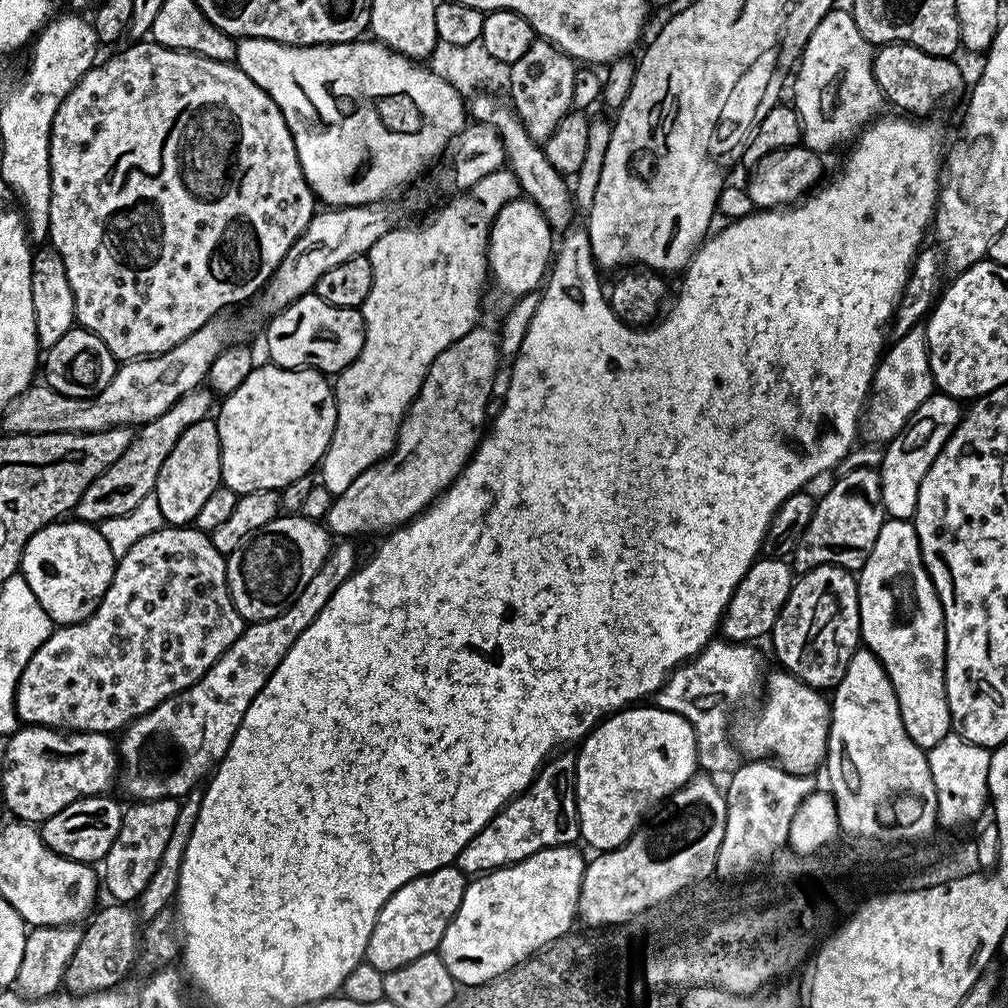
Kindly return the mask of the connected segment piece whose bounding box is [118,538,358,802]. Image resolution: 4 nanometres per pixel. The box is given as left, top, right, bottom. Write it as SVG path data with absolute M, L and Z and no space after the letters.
M348 538L333 543L318 574L310 578L306 590L294 598L288 609L269 620L249 623L198 682L185 692L166 698L119 733L118 756L123 764L118 772L118 784L124 787L126 795L133 796L131 799L136 802L175 800L197 791L205 783L209 773L223 760L226 750L230 750L230 742L234 742L234 734L238 734L238 726L242 726L242 718L246 718L246 710L250 710L250 702L258 698L270 674L278 670L278 662L282 662L290 646L298 642L298 634L322 614L322 606L334 598L338 586L356 571L358 559L352 544L355 543Z

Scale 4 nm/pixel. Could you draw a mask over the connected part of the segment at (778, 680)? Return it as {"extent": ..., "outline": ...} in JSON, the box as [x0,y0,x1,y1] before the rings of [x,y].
{"extent":[731,671,832,776],"outline":[[[769,671],[763,681],[764,701],[761,702],[760,709],[748,712],[745,716],[737,715],[731,721],[732,743],[741,757],[748,760],[769,759],[790,774],[812,776],[815,768],[819,764],[821,767],[828,758],[828,735],[832,717],[829,697],[821,689],[812,688],[789,672],[775,671]]]}

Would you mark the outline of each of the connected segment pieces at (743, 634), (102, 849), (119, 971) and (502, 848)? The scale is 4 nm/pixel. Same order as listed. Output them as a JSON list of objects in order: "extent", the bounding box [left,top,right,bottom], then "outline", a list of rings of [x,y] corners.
[{"extent":[719,558,794,644],"outline":[[[760,558],[750,566],[750,570],[738,582],[734,594],[724,611],[724,618],[720,621],[719,631],[723,639],[734,644],[760,642],[769,635],[782,610],[786,606],[786,598],[790,598],[790,590],[794,583],[794,569],[784,558]]]},{"extent":[39,794,124,865],"outline":[[[108,794],[83,796],[81,800],[70,802],[70,806],[66,806],[66,810],[58,810],[58,814],[54,814],[54,818],[45,820],[43,824],[39,825],[40,837],[46,842],[46,846],[50,850],[54,850],[54,854],[58,854],[62,858],[70,858],[74,862],[90,865],[103,861],[110,846],[114,846],[114,838],[118,838],[118,830],[122,826],[122,818],[124,817],[122,804],[116,800],[111,800],[110,797],[111,795]]]},{"extent":[63,902,142,996],"outline":[[[108,902],[108,905],[98,912],[83,925],[78,950],[74,950],[74,958],[70,958],[66,966],[63,987],[77,996],[104,992],[107,988],[115,988],[125,983],[127,976],[124,975],[132,967],[137,967],[142,951],[142,924],[129,905]]]},{"extent":[455,754,580,878],"outline":[[[556,754],[551,757],[545,763],[544,767],[540,769],[538,775],[532,780],[532,785],[525,790],[520,792],[516,796],[512,797],[511,800],[505,804],[502,810],[498,810],[498,814],[494,814],[494,818],[490,818],[490,822],[486,822],[486,826],[478,834],[474,834],[474,838],[470,838],[470,842],[466,842],[466,846],[458,854],[458,858],[455,862],[455,867],[459,868],[465,876],[469,878],[475,878],[483,876],[489,872],[493,872],[496,868],[504,868],[508,864],[517,864],[522,862],[526,858],[530,858],[534,854],[538,854],[542,850],[547,848],[562,848],[565,846],[572,846],[580,840],[580,827],[578,826],[578,810],[576,809],[576,757],[575,755],[569,754],[569,756],[560,756],[564,754]]]}]

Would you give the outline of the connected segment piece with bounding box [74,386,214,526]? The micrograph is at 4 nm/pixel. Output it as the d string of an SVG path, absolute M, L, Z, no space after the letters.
M201 386L182 394L182 398L178 398L178 402L174 402L174 406L166 410L166 414L143 425L133 435L130 446L124 451L122 458L118 458L114 466L110 466L102 475L94 478L90 486L86 486L86 494L82 494L74 509L75 519L99 526L104 520L130 514L130 510L134 510L134 506L138 506L142 498L153 495L158 482L158 470L162 470L162 462L170 458L170 450L174 450L174 442L178 442L178 438L182 438L182 434L187 428L194 426L194 422L209 419L213 408L213 393L207 387Z

